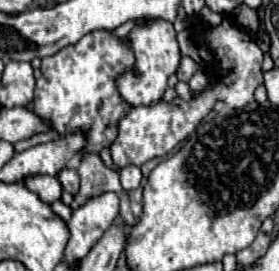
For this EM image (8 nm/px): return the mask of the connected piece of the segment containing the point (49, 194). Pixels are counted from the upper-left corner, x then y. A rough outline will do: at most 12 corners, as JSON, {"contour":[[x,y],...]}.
{"contour":[[29,175],[25,187],[47,205],[61,197],[61,183],[51,175]]}

